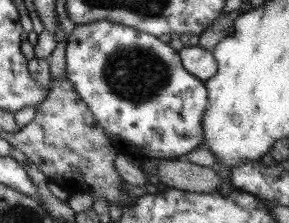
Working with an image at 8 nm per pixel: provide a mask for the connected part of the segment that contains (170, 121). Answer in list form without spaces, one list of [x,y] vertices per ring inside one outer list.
[[[105,20],[75,25],[66,42],[66,76],[119,154],[138,159],[175,160],[182,159],[186,153],[201,145],[208,90],[200,78],[193,77],[184,68],[183,62],[179,61],[180,55],[169,45],[131,26]]]

